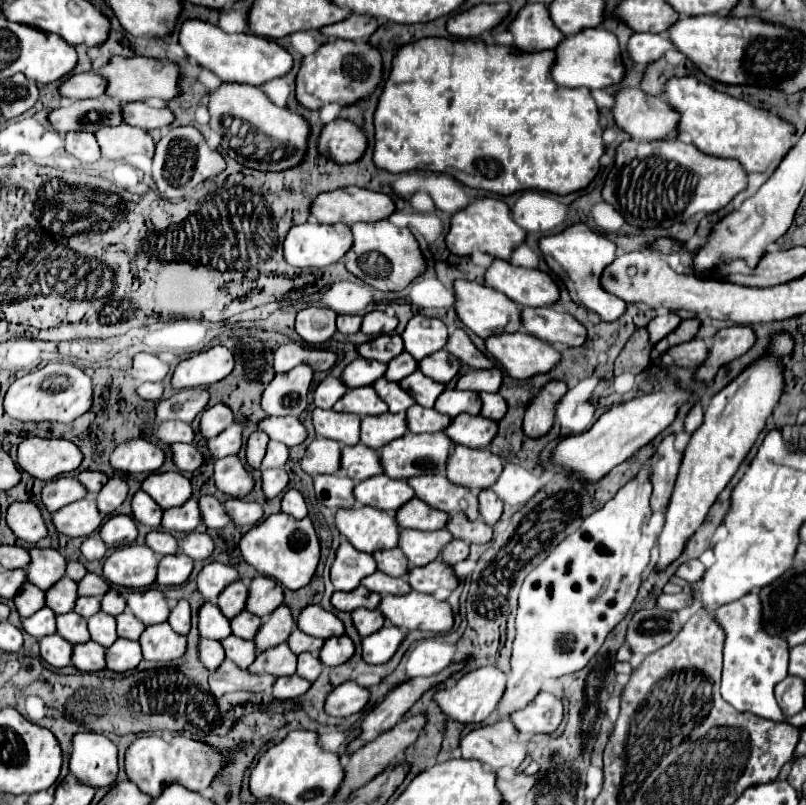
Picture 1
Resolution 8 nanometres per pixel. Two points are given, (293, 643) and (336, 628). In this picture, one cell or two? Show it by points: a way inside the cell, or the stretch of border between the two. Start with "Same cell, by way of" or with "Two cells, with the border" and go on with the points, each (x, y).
Two cells, with the border (294, 625), (297, 626), (297, 628), (300, 629), (300, 631), (303, 631), (308, 635), (313, 635), (314, 637), (319, 637), (325, 640)

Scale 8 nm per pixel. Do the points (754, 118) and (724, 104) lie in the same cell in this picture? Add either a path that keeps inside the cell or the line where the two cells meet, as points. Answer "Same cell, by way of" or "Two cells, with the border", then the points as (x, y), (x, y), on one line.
Same cell, by way of (740, 107)

